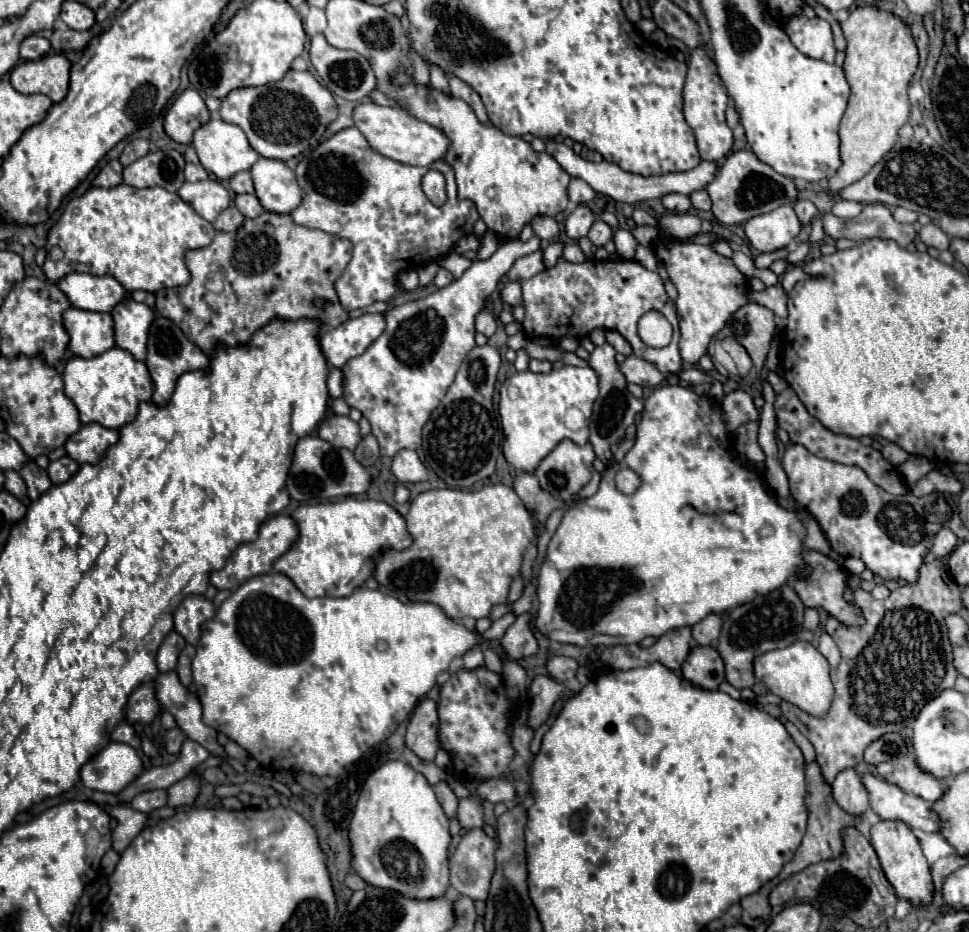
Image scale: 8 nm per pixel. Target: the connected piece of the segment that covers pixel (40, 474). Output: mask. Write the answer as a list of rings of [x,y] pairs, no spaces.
[[[33,461],[27,463],[27,465],[19,471],[19,475],[23,477],[23,481],[25,481],[25,485],[27,485],[27,495],[29,495],[31,501],[39,499],[39,497],[53,485],[51,479],[49,479],[49,475],[47,475],[47,471],[41,469],[41,467],[37,467]]]

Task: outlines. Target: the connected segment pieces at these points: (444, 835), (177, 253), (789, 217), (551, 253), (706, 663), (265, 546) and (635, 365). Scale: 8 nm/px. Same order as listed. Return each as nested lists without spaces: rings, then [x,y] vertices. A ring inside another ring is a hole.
[[[387,761],[367,777],[359,793],[349,837],[353,845],[351,865],[369,885],[389,887],[393,891],[401,891],[401,895],[409,895],[415,899],[433,899],[445,895],[449,887],[449,859],[447,859],[447,847],[451,843],[449,819],[445,819],[445,813],[435,797],[433,787],[409,763]]]
[[[125,183],[103,189],[93,187],[81,197],[73,197],[59,221],[51,227],[47,235],[47,251],[55,245],[59,245],[65,253],[61,261],[47,259],[43,265],[43,271],[51,283],[59,283],[67,273],[83,271],[83,273],[97,273],[97,275],[113,275],[127,291],[149,291],[155,293],[163,288],[177,288],[189,283],[189,271],[185,267],[183,255],[187,249],[199,249],[207,245],[215,235],[215,229],[209,221],[205,221],[201,215],[195,213],[191,205],[187,205],[177,193],[169,193],[163,187],[151,187],[151,189],[135,189]]]
[[[781,205],[745,223],[745,235],[749,243],[761,253],[771,253],[785,247],[799,235],[799,231],[801,223],[791,205]]]
[[[555,241],[555,243],[551,243],[545,251],[543,251],[545,255],[545,265],[547,267],[553,267],[553,263],[557,263],[557,259],[563,255],[563,243],[561,241]]]
[[[693,647],[681,667],[681,673],[691,685],[709,691],[719,689],[719,685],[725,681],[721,655],[717,655],[715,647]]]
[[[273,515],[271,519],[267,519],[261,529],[259,529],[259,537],[251,543],[241,543],[227,559],[225,567],[221,571],[215,571],[211,575],[211,583],[217,589],[237,589],[241,583],[245,583],[245,579],[253,577],[253,575],[263,575],[263,573],[271,573],[275,559],[279,559],[285,551],[289,551],[289,547],[297,541],[299,537],[299,529],[297,523],[291,515]]]
[[[629,355],[625,359],[625,363],[619,365],[619,367],[625,373],[625,377],[627,377],[629,383],[637,383],[641,387],[657,387],[665,379],[661,375],[661,371],[653,363],[645,361],[641,357],[635,357],[635,355]]]

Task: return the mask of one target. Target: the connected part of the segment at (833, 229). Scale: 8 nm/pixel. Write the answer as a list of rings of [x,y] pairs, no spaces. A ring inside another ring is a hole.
[[[865,205],[863,213],[855,219],[839,219],[831,213],[823,217],[823,227],[835,241],[841,237],[857,243],[873,237],[893,239],[901,247],[907,247],[915,239],[915,229],[909,223],[897,223],[886,205]]]

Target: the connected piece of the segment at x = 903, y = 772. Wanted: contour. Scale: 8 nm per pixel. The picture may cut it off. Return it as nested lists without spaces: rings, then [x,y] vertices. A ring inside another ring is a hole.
[[[907,757],[893,759],[893,763],[881,763],[881,765],[877,765],[877,771],[879,771],[881,779],[901,787],[903,791],[915,793],[931,803],[939,801],[949,787],[947,779],[937,779],[937,777],[925,773],[923,769],[919,769],[919,765],[915,761],[911,761]]]

